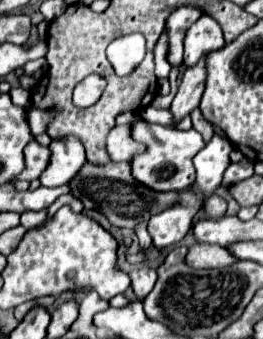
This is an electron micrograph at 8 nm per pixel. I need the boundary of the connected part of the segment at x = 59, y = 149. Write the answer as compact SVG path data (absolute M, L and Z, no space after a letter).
M73 136L51 140L49 150L51 150L49 166L45 168L45 172L41 174L39 180L47 188L63 186L85 164L85 150L83 150L79 138L73 138Z

